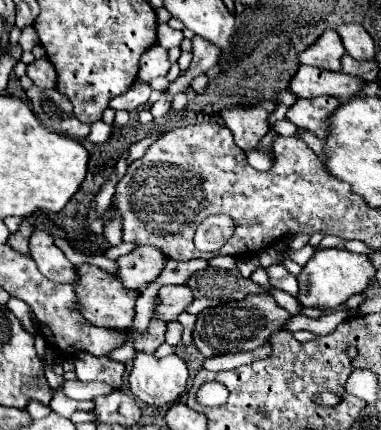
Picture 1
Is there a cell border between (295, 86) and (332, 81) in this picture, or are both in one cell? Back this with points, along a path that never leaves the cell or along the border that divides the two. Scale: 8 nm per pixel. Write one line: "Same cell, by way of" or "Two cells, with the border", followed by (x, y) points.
Same cell, by way of (325, 85)

